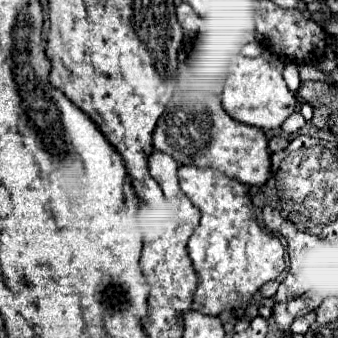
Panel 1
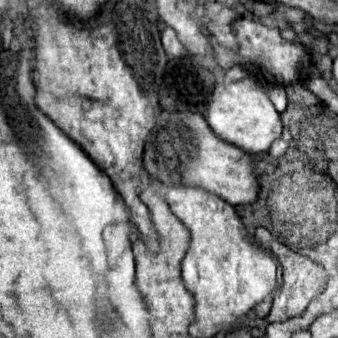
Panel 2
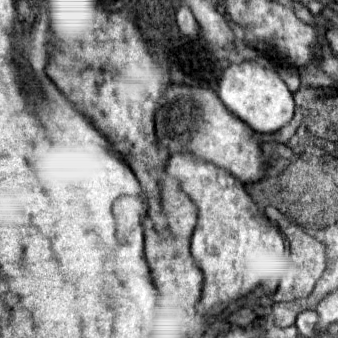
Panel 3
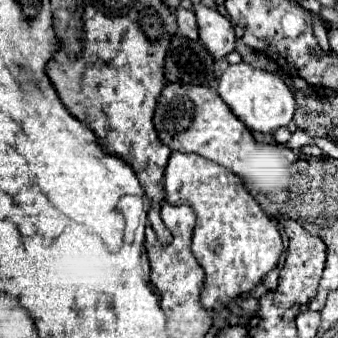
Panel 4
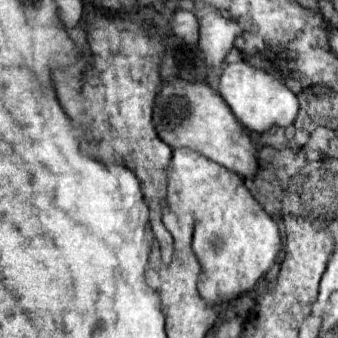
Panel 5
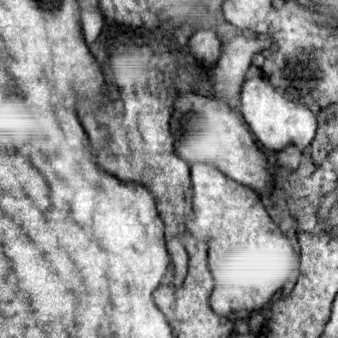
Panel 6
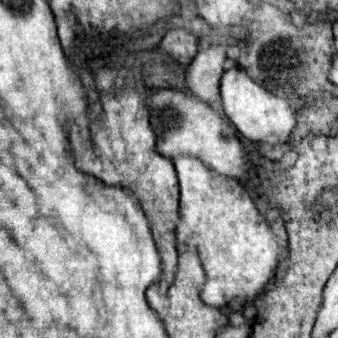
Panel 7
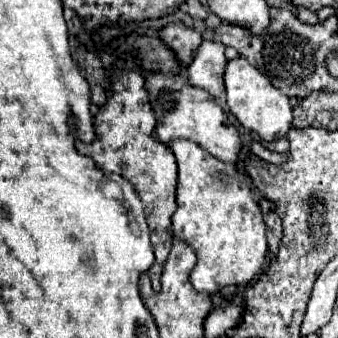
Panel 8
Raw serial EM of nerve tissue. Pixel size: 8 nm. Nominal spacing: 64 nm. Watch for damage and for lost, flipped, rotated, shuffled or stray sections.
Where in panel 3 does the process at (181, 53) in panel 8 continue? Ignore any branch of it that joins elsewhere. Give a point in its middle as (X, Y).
(188, 26)

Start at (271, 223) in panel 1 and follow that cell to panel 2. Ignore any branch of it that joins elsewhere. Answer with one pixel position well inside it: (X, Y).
(304, 281)

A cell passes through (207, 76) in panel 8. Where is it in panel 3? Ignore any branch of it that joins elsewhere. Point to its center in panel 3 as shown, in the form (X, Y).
(215, 29)

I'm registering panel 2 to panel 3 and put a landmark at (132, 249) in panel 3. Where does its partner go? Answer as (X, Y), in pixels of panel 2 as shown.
(124, 274)

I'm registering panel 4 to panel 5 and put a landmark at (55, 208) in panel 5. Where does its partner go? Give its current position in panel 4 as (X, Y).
(55, 208)

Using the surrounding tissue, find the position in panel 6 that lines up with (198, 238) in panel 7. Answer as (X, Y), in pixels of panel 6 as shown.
(209, 243)

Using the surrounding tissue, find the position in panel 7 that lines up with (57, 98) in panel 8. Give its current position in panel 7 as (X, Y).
(56, 117)

